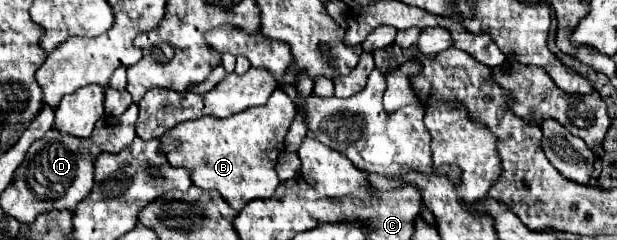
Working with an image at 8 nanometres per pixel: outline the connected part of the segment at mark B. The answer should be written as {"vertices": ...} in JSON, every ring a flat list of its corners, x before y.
{"vertices":[[276,88,264,106,248,108,246,112,234,114,234,116,224,118,224,120,206,116,200,120,190,120,190,122,178,124,176,128,172,128,170,132,166,132,160,138,162,140,162,152,166,154,170,164,182,166,190,172,194,186,204,188,204,190,218,190,222,194,222,198,234,210,242,210,244,204,250,200,270,198,274,194,276,186,280,184,274,166,276,166,278,154,284,150,284,136,286,136,294,118,296,118,296,104,282,90]]}

